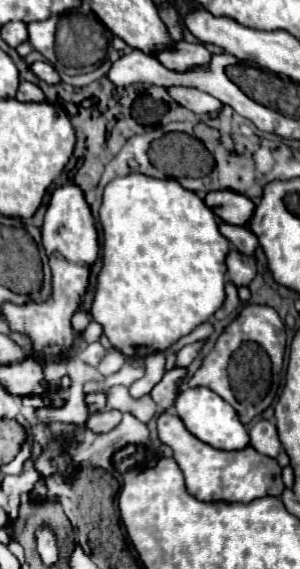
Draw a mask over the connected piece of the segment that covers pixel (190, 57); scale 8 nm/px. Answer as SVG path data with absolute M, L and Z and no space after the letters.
M178 41L176 47L162 49L154 53L154 57L168 69L174 71L188 71L194 65L204 65L210 61L210 51L202 43L186 43Z

